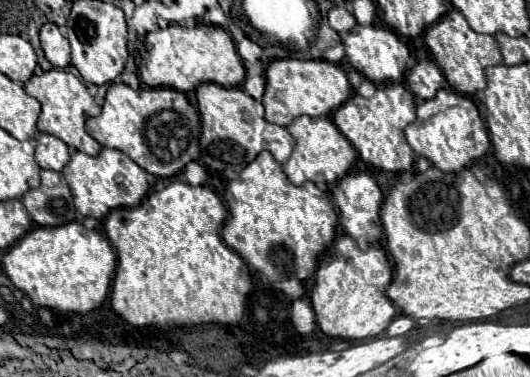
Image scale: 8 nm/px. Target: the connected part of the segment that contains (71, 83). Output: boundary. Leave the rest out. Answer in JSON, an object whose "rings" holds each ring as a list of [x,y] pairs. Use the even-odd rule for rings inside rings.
{"rings":[[[49,70],[49,72],[43,72],[41,76],[31,76],[27,82],[25,82],[25,92],[33,98],[37,98],[43,106],[41,114],[39,114],[39,120],[37,120],[37,128],[45,134],[51,134],[51,136],[57,136],[59,140],[63,140],[67,146],[79,150],[79,152],[85,152],[89,156],[97,156],[99,150],[101,150],[101,144],[91,138],[85,130],[85,120],[89,116],[99,116],[101,108],[95,104],[93,96],[87,92],[85,84],[73,76],[71,72],[65,72],[65,70]]]}

